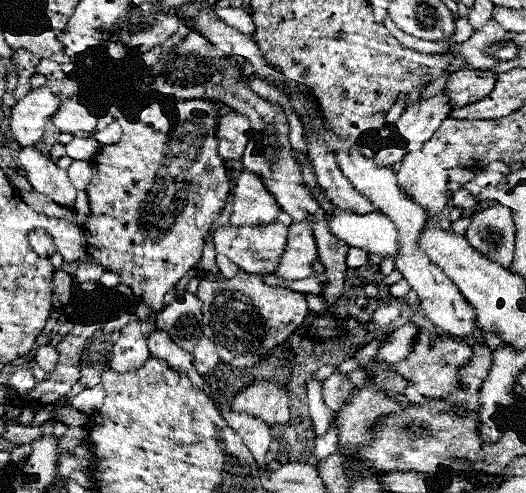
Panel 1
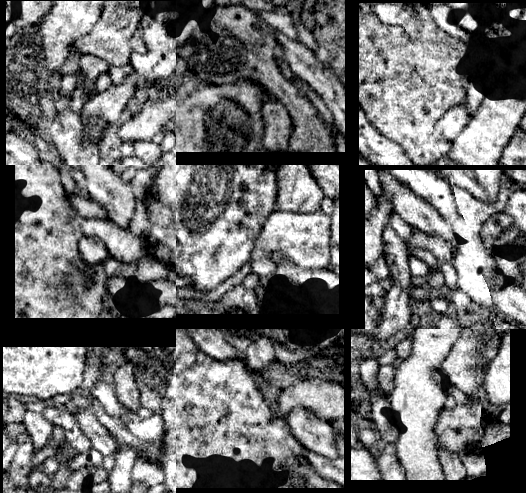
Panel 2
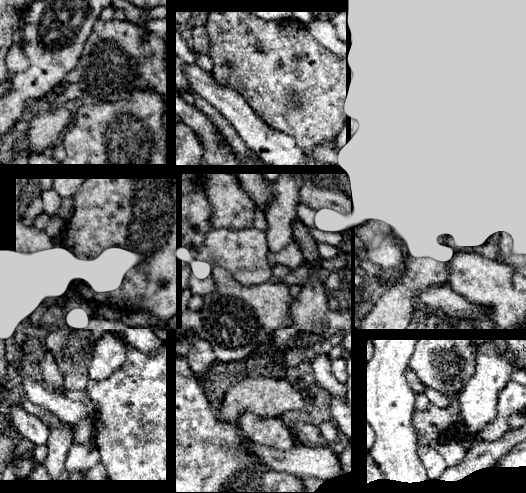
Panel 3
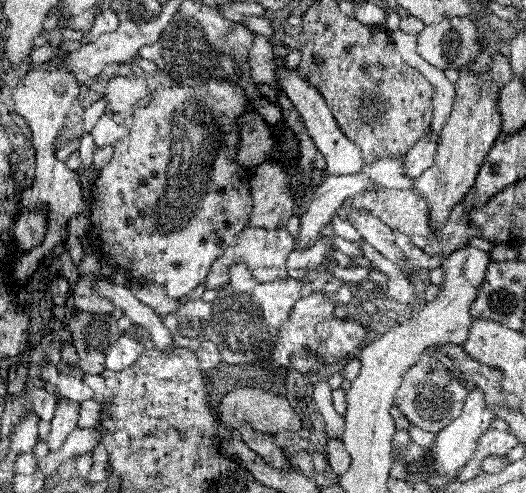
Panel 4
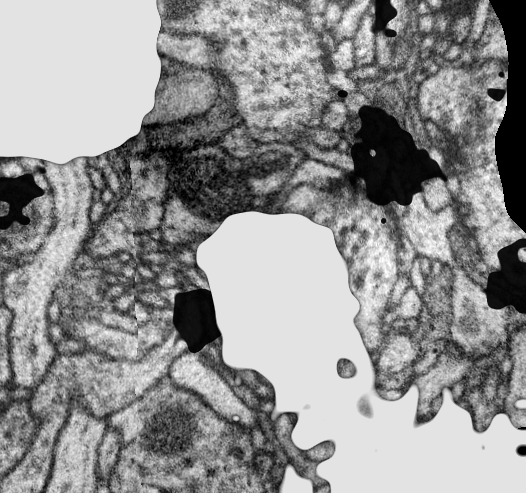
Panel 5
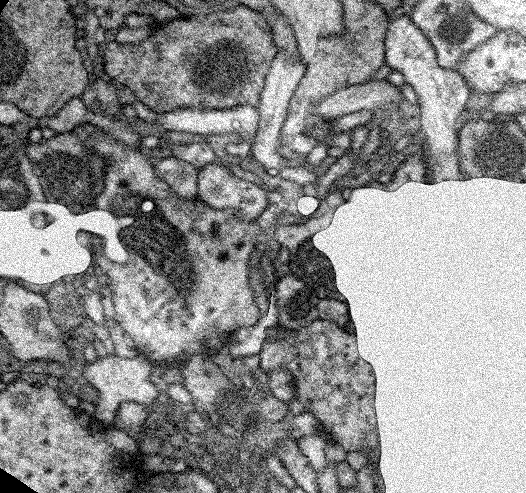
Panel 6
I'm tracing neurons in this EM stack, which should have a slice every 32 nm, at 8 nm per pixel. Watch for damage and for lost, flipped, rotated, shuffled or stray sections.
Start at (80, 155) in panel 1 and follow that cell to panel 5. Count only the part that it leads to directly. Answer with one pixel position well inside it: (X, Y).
(417, 281)

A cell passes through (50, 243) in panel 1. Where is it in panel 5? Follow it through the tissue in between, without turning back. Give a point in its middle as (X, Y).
(435, 193)

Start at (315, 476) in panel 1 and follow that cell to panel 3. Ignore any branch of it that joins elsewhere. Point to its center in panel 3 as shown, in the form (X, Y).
(321, 462)

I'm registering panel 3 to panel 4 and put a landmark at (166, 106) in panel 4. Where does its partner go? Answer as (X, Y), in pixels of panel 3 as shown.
(95, 125)

